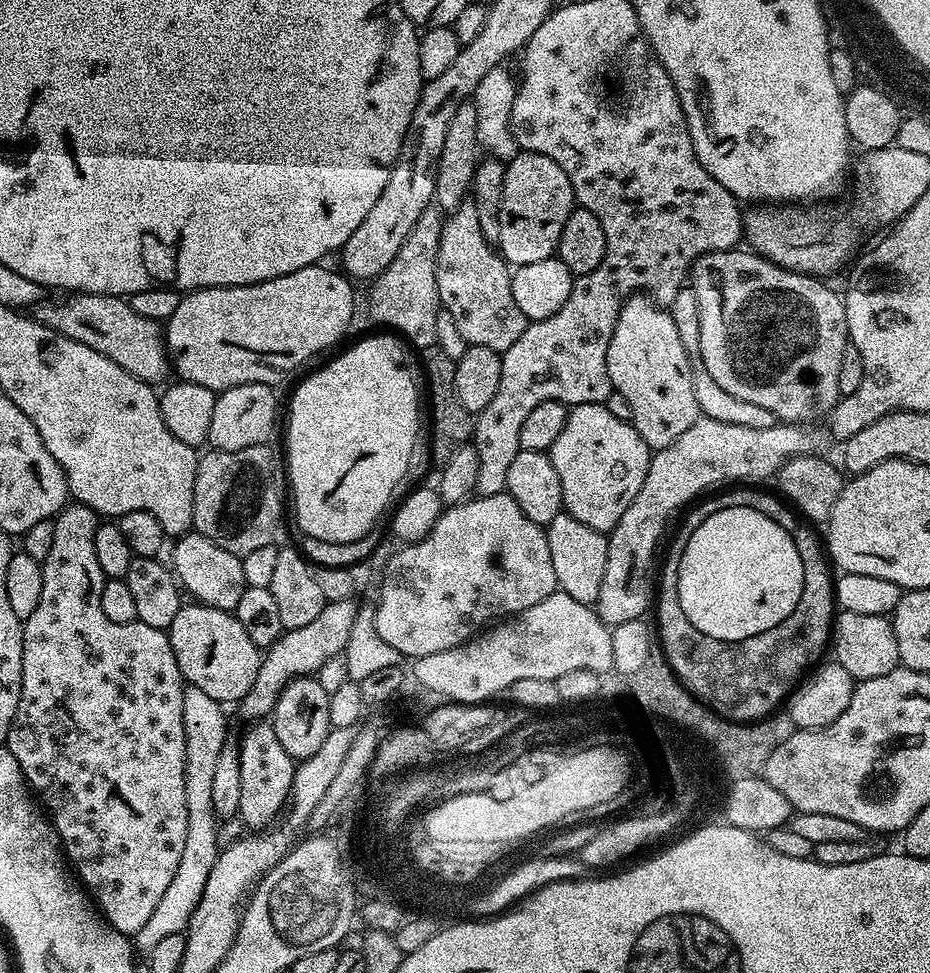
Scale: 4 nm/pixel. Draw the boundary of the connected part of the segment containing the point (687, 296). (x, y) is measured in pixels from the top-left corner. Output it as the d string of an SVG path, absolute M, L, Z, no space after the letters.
M691 287L681 288L680 293L672 300L670 311L674 318L674 326L678 326L678 334L681 335L682 344L686 346L686 354L690 358L692 377L694 377L694 394L698 398L701 413L714 422L726 422L732 426L751 426L754 430L770 430L770 426L778 422L770 410L766 410L763 406L754 406L754 402L742 402L734 398L734 394L726 394L726 390L722 390L722 386L718 386L718 382L710 378L710 370L706 370L702 362L700 349L702 326L698 316L698 298L692 293Z

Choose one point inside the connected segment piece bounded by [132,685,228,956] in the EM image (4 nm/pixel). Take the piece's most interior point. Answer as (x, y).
(203, 720)

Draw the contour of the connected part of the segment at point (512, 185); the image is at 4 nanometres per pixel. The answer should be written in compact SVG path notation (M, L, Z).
M517 151L504 170L500 255L512 266L549 259L559 249L562 226L566 226L566 218L570 218L573 207L570 178L566 178L562 166L537 152Z

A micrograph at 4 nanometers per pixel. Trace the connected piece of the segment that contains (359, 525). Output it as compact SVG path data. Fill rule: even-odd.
M384 335L388 336L368 336L365 340L358 341L353 348L346 349L337 360L330 361L313 376L306 377L292 396L292 409L288 412L288 476L292 479L290 500L292 504L300 507L302 530L312 532L312 536L324 536L324 540L329 542L351 542L354 538L362 538L371 528L377 527L379 520L376 519L384 511L389 511L393 503L392 495L395 494L396 487L403 482L404 475L412 464L412 451L415 450L416 439L420 436L420 392L416 389L415 378L408 373L408 368L404 365L405 345L395 335Z

